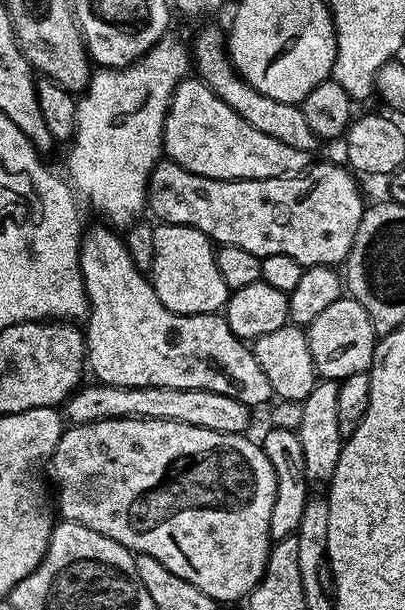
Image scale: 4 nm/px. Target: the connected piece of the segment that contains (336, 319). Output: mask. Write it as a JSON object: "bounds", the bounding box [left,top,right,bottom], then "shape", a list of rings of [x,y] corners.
{"bounds":[305,297,377,382],"shape":[[[339,297],[337,303],[332,303],[326,311],[321,311],[321,315],[317,315],[317,319],[306,326],[305,332],[315,371],[320,378],[341,382],[349,375],[370,370],[377,334],[365,307],[361,307],[361,303],[357,303],[354,297]]]}

